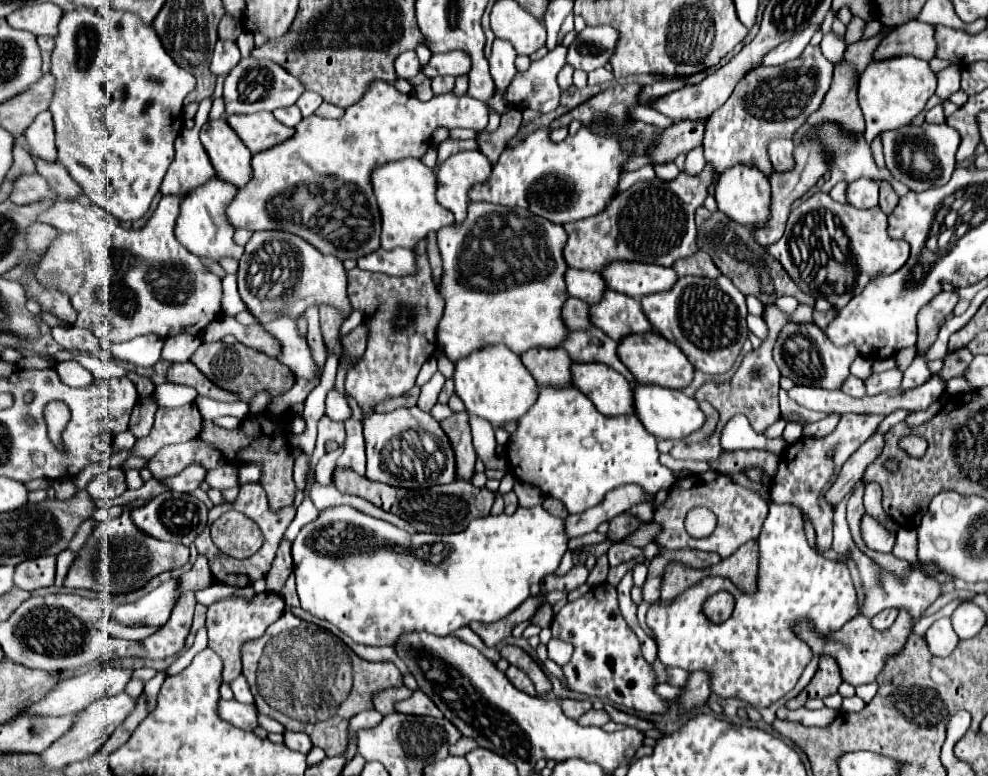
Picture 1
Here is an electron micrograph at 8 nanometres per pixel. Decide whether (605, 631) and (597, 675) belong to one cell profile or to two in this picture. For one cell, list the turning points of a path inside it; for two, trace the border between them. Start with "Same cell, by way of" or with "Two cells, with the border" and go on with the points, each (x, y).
Same cell, by way of (601, 653)

